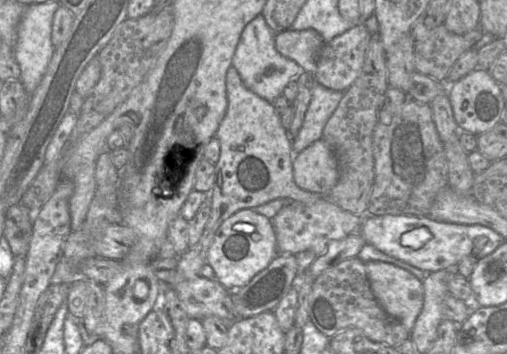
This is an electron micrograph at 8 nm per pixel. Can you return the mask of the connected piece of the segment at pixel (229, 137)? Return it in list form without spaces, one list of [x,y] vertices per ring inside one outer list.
[[[233,65],[227,71],[226,92],[228,98],[227,112],[215,135],[220,142],[221,151],[219,160],[215,164],[216,183],[212,192],[210,192],[211,215],[198,243],[189,248],[183,255],[178,256],[177,271],[186,279],[192,279],[200,275],[201,268],[207,263],[208,251],[218,228],[235,212],[241,209],[253,209],[275,199],[312,204],[323,196],[305,191],[297,186],[293,178],[292,160],[295,154],[292,151],[292,138],[283,127],[280,115],[276,113],[272,103],[259,97],[244,85]]]

